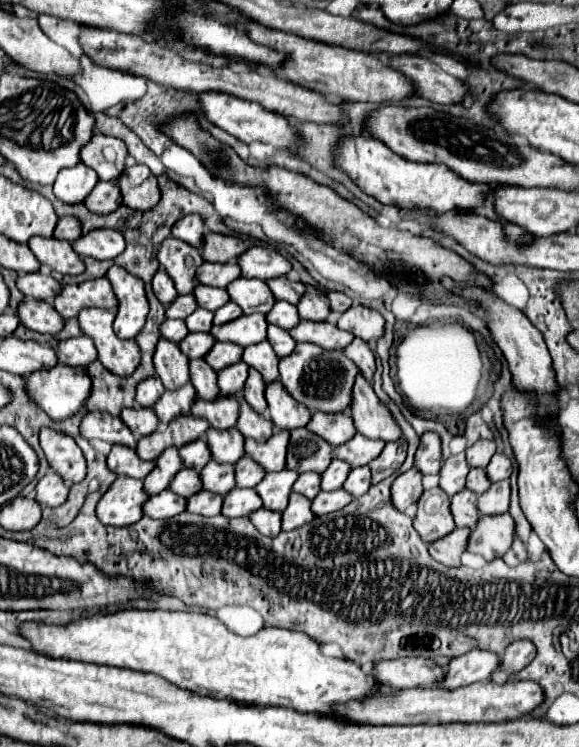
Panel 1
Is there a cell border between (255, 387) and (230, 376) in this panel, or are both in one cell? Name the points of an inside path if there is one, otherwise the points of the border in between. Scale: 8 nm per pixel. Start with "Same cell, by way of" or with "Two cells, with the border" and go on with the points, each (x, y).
Two cells, with the border (241, 395), (250, 368)

